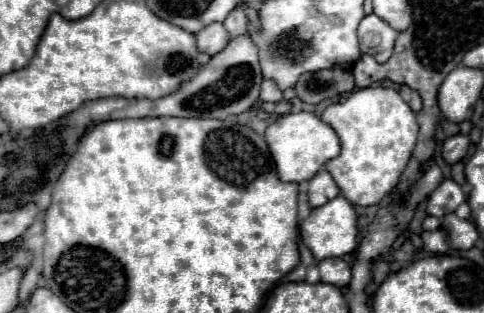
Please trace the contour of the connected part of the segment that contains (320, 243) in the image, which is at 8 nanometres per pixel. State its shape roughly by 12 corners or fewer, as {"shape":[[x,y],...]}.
{"shape":[[337,196],[301,222],[317,260],[357,248],[357,216]]}

